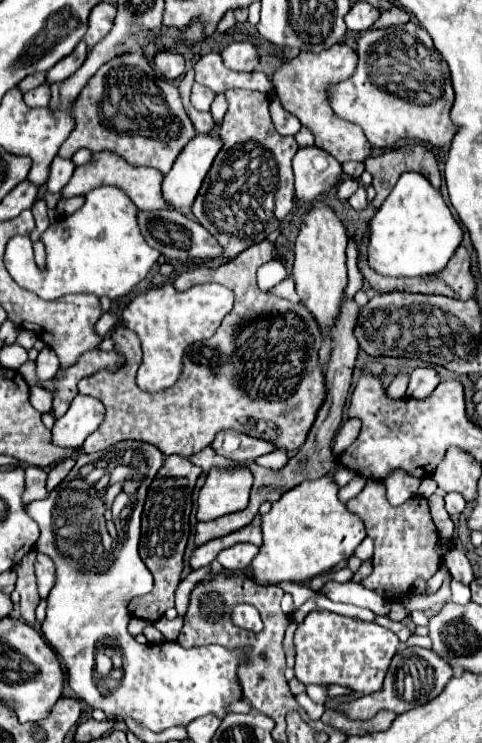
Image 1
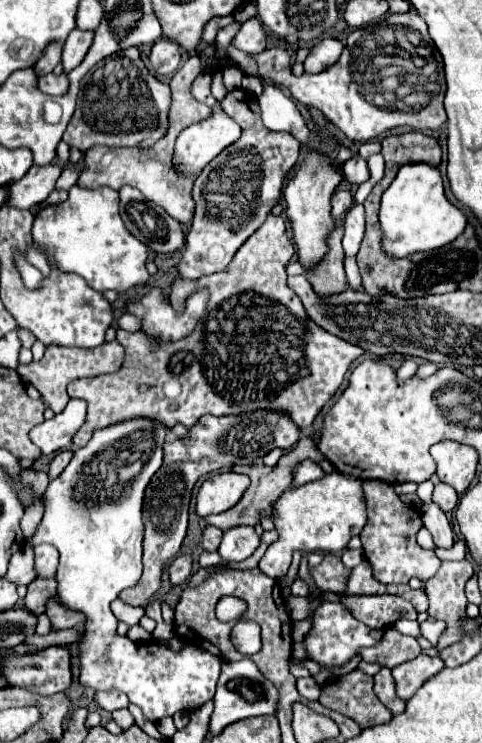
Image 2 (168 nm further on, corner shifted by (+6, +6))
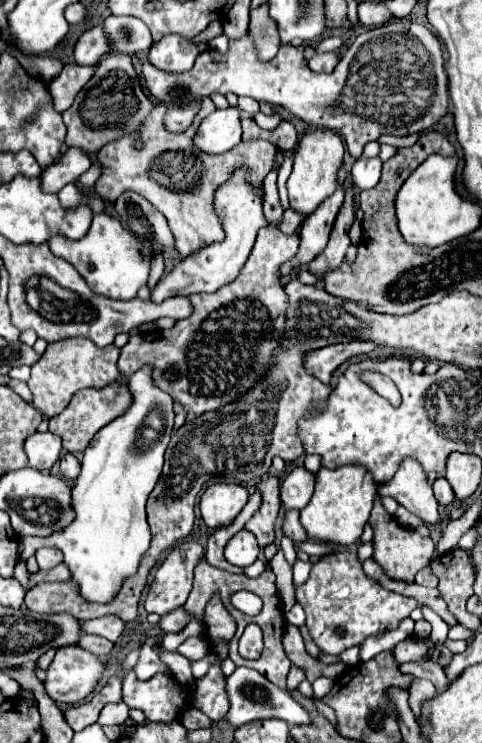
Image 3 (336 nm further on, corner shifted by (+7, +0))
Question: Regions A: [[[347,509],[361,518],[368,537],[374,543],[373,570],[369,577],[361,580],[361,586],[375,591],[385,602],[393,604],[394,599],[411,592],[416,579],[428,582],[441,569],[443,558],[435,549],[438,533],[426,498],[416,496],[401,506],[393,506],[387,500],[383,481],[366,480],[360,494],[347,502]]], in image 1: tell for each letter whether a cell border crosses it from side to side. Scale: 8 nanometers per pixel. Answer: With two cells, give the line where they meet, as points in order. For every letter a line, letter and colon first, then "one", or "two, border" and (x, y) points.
A: one

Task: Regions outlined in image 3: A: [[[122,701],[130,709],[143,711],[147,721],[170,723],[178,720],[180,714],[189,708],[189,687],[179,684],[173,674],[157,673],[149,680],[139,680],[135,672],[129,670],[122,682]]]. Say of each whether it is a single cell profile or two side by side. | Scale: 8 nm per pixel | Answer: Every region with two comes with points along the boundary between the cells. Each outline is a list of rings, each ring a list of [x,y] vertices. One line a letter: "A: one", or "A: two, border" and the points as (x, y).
A: one

